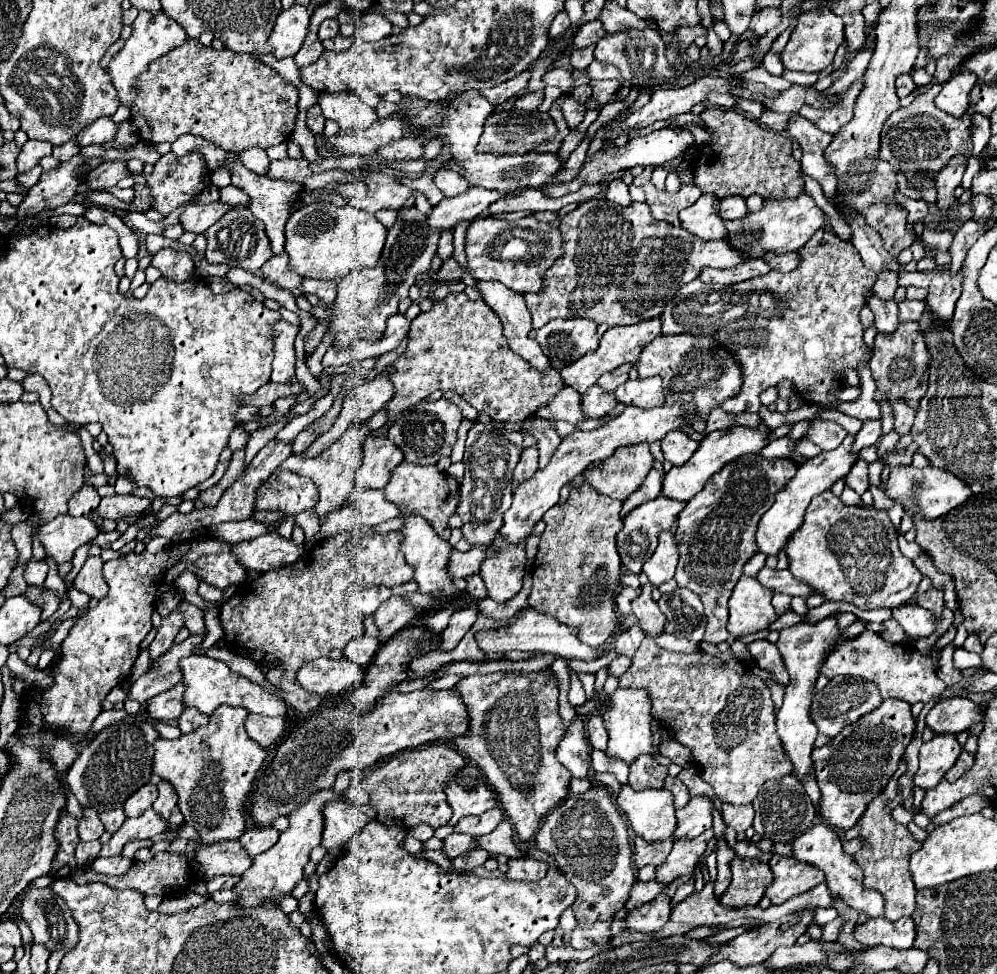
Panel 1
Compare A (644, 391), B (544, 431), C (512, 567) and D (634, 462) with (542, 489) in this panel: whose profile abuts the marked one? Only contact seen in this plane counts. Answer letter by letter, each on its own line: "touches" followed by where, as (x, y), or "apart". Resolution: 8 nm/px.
A: touches (644, 407)
B: touches (552, 455)
C: touches (508, 539)
D: touches (613, 453)

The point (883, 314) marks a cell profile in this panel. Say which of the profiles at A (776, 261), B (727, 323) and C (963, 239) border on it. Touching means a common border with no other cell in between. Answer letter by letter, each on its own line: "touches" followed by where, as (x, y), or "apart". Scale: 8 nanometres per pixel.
A: apart
B: touches (866, 294)
C: apart

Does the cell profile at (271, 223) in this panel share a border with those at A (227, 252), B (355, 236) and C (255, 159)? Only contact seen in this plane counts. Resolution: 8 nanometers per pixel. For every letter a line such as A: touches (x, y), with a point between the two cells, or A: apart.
A: touches (263, 229)
B: touches (284, 232)
C: touches (249, 169)

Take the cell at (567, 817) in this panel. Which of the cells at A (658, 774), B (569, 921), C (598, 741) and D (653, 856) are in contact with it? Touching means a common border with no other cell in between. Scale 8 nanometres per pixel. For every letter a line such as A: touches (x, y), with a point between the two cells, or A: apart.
A: apart
B: touches (575, 915)
C: apart
D: touches (632, 855)

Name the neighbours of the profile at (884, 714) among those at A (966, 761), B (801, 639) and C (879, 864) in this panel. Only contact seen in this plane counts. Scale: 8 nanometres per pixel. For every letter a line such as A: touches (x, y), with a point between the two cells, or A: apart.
A: apart
B: touches (812, 760)
C: touches (867, 805)

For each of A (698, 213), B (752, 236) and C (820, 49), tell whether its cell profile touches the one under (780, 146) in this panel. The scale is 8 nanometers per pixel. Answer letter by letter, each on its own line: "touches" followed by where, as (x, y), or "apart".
A: touches (712, 194)
B: touches (785, 199)
C: apart

